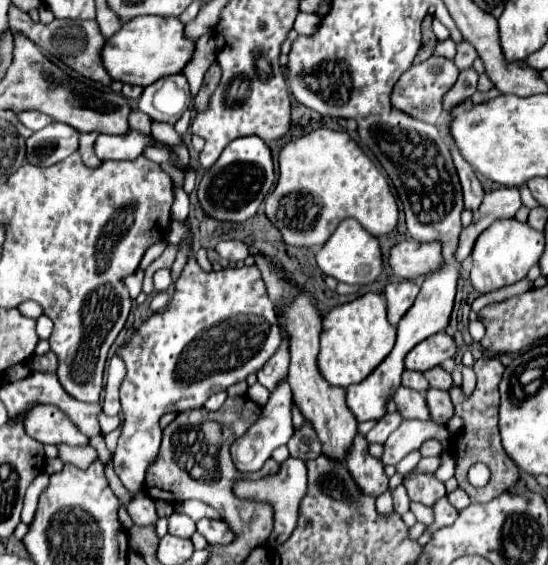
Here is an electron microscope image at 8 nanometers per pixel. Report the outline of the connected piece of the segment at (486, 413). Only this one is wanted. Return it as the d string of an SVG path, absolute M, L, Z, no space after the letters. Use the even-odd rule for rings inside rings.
M483 357L483 359L475 361L473 371L477 373L477 387L475 387L471 397L463 397L459 393L459 389L451 389L455 413L465 421L463 435L455 441L455 449L453 449L453 455L457 459L455 479L459 481L459 487L469 495L471 503L487 503L487 501L491 501L493 497L497 497L499 493L507 491L511 485L517 483L519 469L509 459L509 455L505 453L505 449L501 445L501 435L499 435L499 389L497 389L497 385L499 385L499 379L501 379L505 367L501 365L501 361L497 357ZM477 461L487 463L489 469L491 469L491 481L483 489L475 489L467 481L467 471Z

